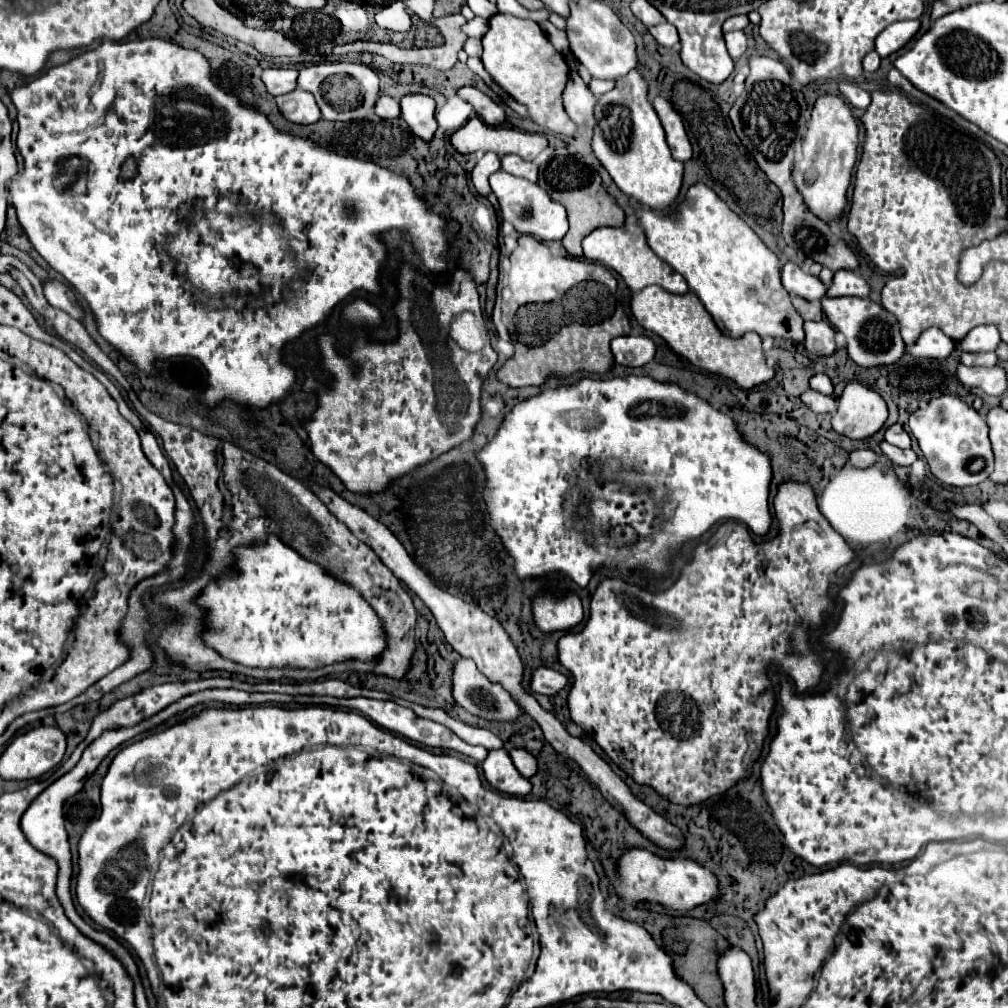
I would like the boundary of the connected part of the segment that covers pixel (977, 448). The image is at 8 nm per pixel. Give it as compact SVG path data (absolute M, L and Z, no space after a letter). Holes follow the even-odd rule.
M940 395L928 401L924 409L916 409L908 425L918 439L918 445L930 465L932 475L950 487L972 487L982 483L984 479L990 477L992 467L994 467L994 455L988 439L988 425L986 419L970 405L966 405L960 397L956 395ZM974 459L984 461L984 469L978 473L972 473L968 467Z

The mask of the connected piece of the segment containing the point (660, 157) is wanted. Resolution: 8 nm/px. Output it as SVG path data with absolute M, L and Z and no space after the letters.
M630 71L624 79L618 79L610 93L598 99L594 119L594 153L612 175L620 191L652 211L670 209L682 187L684 163L674 161L670 155L664 129L648 101L648 85L640 71Z

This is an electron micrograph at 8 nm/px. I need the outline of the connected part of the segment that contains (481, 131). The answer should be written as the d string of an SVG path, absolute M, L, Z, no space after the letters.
M472 117L452 135L452 145L460 153L494 151L504 157L508 153L520 155L522 159L534 161L540 151L548 147L548 139L540 133L526 133L506 127L486 125L480 117Z

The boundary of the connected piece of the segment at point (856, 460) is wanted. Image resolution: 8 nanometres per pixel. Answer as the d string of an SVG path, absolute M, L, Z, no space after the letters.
M862 449L862 451L852 451L850 453L850 463L854 467L872 467L876 463L876 453L870 449Z

